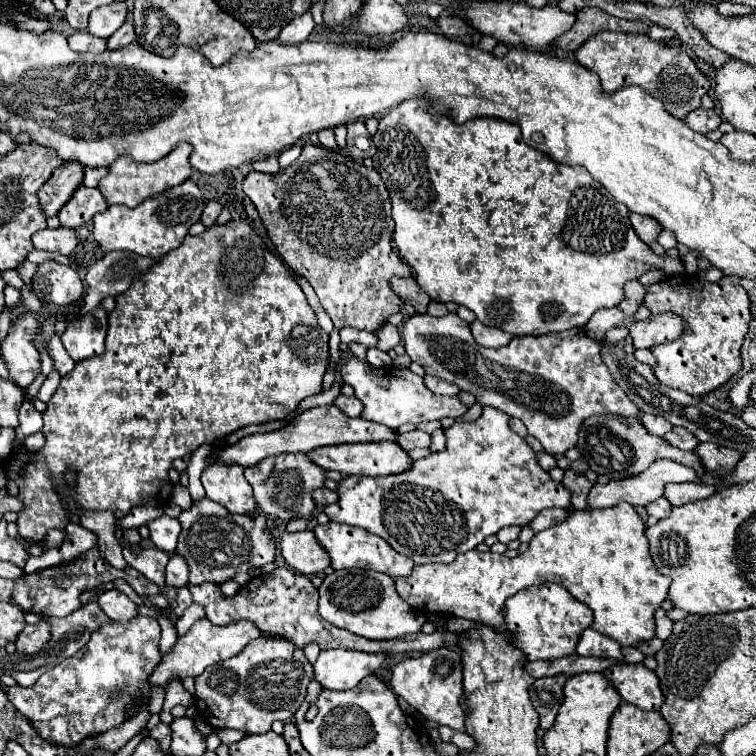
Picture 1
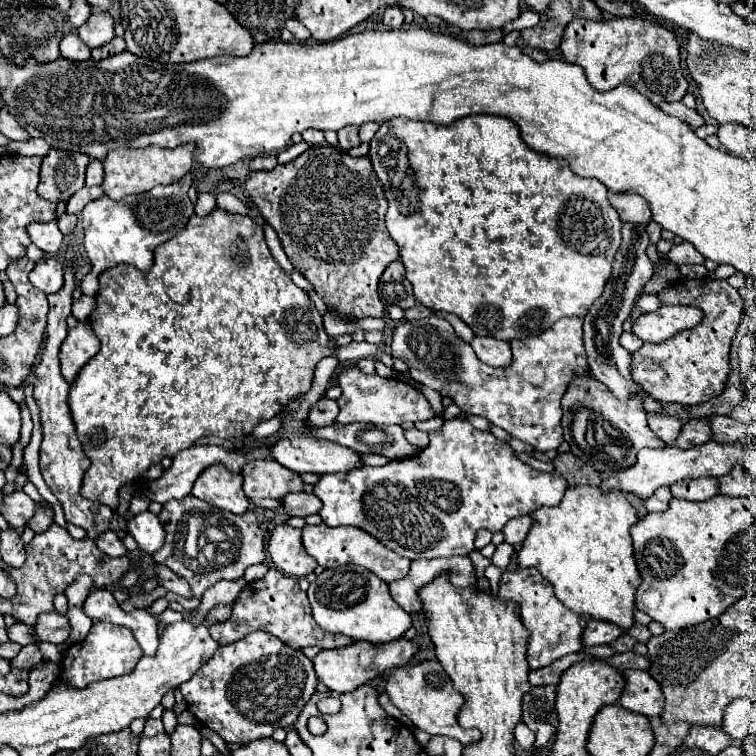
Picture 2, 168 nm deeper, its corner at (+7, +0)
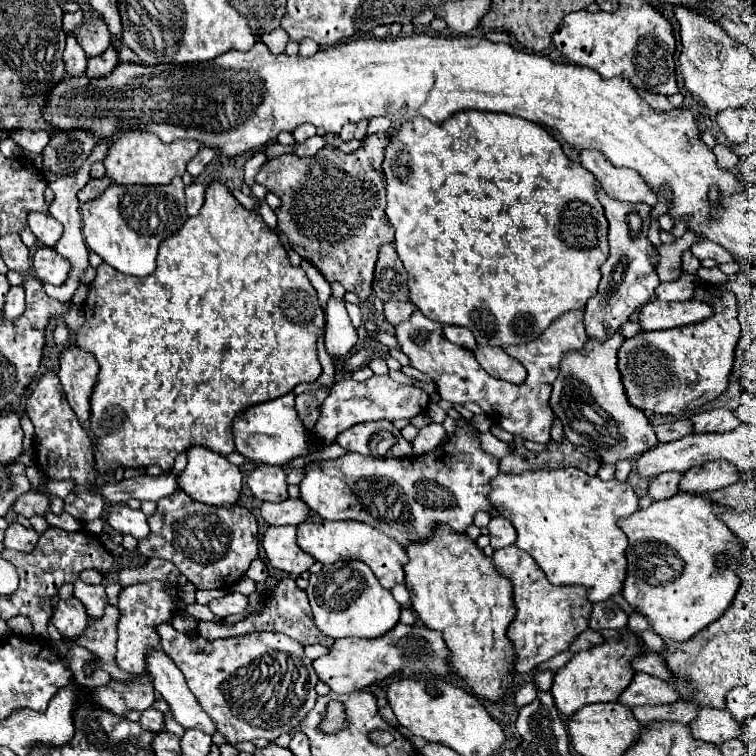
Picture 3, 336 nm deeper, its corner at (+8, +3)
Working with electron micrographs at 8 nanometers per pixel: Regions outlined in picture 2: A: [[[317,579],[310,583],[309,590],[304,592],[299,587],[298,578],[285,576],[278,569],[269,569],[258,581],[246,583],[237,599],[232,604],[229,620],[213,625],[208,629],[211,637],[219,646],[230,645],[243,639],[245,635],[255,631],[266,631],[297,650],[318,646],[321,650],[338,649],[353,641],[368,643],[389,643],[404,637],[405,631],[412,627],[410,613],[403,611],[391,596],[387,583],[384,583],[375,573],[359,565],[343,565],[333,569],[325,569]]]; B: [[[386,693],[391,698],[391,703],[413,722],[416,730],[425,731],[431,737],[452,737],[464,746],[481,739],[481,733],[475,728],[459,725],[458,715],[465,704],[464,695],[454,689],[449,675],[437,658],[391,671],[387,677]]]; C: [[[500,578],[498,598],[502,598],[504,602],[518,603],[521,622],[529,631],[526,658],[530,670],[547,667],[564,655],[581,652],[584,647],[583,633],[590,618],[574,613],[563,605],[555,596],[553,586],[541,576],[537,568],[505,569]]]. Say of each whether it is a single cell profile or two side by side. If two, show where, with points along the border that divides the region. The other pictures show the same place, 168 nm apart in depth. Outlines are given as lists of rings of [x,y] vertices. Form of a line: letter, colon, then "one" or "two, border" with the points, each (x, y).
A: two, border (306, 592), (312, 619), (321, 628), (328, 632), (340, 633), (354, 639)
B: one
C: one

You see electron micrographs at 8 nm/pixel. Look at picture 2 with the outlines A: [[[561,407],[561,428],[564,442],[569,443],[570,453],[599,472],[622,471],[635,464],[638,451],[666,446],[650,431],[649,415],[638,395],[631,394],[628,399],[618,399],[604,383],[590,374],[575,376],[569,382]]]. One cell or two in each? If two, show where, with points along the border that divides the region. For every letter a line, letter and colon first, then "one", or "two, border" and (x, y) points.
A: one

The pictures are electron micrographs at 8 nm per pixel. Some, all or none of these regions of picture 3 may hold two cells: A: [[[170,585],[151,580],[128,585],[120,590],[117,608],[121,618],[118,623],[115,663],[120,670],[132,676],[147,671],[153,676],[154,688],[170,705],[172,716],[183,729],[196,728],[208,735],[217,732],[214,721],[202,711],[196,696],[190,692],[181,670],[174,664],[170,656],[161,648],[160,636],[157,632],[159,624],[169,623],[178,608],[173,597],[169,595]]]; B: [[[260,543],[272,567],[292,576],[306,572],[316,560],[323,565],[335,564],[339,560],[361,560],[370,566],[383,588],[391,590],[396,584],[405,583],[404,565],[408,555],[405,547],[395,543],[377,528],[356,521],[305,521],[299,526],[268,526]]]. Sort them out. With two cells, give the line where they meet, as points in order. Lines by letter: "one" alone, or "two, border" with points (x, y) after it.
A: two, border (160, 647), (152, 647), (144, 655), (146, 670)
B: two, border (297, 527), (296, 543), (316, 559)

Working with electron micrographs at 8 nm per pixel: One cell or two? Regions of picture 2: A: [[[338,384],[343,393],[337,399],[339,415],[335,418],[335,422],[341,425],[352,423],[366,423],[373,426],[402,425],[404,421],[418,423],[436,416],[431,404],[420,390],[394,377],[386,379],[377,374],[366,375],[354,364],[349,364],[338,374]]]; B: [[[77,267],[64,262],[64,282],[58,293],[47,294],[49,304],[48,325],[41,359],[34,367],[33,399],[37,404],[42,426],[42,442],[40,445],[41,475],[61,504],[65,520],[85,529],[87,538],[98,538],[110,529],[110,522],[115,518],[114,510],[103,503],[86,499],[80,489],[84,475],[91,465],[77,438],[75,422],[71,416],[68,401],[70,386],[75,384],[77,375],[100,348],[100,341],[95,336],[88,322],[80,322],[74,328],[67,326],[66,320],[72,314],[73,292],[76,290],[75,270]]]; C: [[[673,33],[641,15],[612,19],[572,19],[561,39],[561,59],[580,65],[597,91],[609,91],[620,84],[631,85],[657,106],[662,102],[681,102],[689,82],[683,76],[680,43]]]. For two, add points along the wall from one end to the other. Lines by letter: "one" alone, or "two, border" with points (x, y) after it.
A: one
B: two, border (70, 328), (59, 345), (57, 355), (60, 374), (69, 386)
C: one

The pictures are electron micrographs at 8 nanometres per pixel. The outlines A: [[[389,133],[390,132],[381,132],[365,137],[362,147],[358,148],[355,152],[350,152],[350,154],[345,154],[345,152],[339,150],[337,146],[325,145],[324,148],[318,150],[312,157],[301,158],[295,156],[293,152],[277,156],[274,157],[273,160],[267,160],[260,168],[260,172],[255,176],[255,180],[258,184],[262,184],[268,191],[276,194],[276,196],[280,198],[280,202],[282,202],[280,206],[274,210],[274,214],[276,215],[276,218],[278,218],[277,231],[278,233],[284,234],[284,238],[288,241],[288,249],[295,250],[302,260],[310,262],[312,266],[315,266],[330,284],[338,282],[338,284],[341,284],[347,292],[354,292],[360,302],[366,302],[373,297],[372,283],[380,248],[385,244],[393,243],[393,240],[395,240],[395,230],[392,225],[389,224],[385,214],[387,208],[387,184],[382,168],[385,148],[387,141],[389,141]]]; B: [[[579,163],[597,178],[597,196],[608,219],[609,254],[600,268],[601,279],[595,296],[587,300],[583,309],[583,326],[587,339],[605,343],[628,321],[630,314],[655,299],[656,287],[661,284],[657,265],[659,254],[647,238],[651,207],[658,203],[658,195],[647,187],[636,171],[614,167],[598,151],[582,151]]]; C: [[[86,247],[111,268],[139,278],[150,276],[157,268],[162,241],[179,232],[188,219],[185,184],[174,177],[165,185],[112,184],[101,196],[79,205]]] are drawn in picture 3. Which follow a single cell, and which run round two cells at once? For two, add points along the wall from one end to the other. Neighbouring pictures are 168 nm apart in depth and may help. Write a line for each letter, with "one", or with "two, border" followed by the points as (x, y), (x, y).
A: one
B: two, border (598, 188), (613, 199), (631, 203), (640, 202), (650, 207)
C: one

